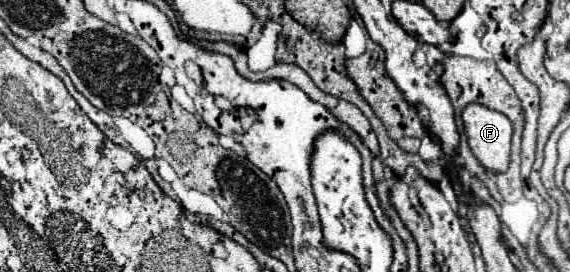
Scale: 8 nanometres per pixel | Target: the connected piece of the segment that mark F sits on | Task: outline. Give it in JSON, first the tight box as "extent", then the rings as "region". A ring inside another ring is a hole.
{"extent":[462,104,510,172],"region":[[[468,104],[462,112],[468,146],[478,162],[490,172],[504,172],[510,164],[510,120],[482,104]]]}

